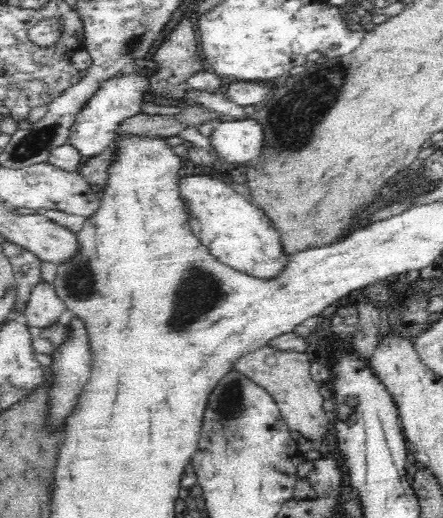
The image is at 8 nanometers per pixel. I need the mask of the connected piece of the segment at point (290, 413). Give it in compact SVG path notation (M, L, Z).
M263 346L241 356L233 364L233 372L241 374L249 381L261 387L266 394L277 403L281 417L290 431L301 432L308 440L320 444L327 434L328 418L323 411L325 399L319 393L318 383L312 380L310 374L311 360L306 353L278 350L276 347Z

